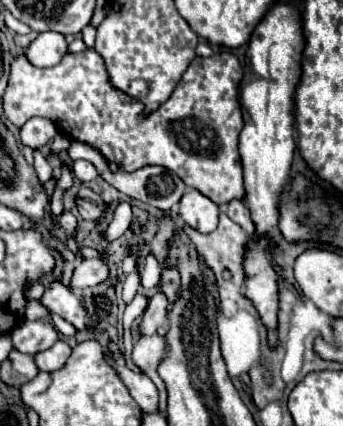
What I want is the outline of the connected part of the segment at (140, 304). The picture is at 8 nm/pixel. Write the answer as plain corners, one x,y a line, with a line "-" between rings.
136,294
132,302
126,306
126,309
123,314
123,342
124,342
124,349
123,349
123,356
126,361
126,365
135,372
141,372
141,370
136,367
131,359
132,351
133,351
133,342
132,342
132,333
131,327
134,320
141,316
144,311
146,310
148,305
148,299
142,295

